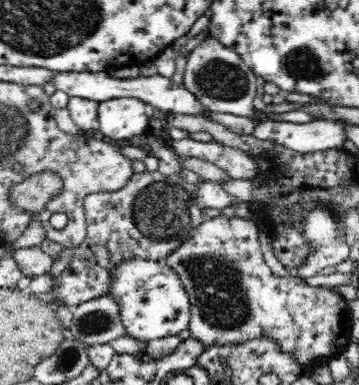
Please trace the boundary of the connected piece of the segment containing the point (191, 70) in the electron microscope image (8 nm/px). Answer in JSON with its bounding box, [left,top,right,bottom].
[183,33,260,121]

